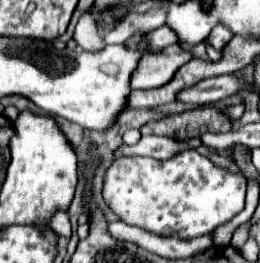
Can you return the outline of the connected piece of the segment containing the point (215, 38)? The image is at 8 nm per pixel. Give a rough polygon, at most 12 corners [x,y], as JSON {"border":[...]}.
{"border":[[217,26],[207,44],[215,50],[223,50],[231,40],[231,32]]}

